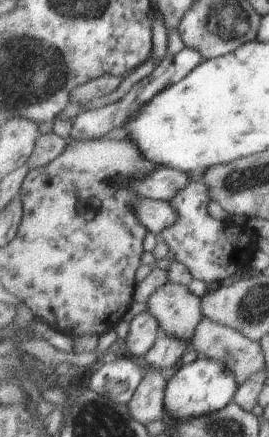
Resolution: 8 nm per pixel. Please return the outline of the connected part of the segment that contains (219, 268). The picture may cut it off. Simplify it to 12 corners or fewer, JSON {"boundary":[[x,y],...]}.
{"boundary":[[205,182],[170,203],[178,221],[157,236],[171,262],[223,282],[252,251],[250,230],[209,214]]}

